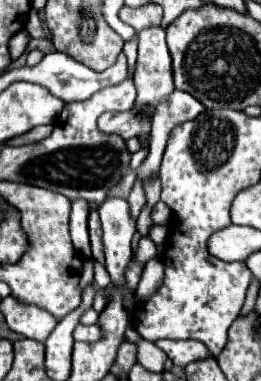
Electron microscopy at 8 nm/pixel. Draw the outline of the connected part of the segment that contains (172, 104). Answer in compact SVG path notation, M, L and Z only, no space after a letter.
M177 89L159 105L159 111L155 111L153 129L149 135L149 155L143 161L143 165L137 169L139 179L157 175L163 151L167 147L169 135L175 129L175 125L183 125L185 121L195 119L203 111L205 111L205 107L195 97Z

